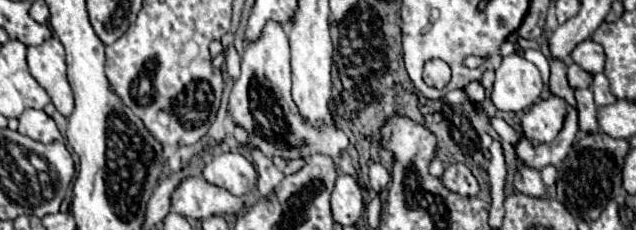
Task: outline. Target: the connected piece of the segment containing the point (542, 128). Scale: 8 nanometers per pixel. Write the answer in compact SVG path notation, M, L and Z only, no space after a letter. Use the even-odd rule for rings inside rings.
M551 96L547 100L539 100L521 116L521 132L535 146L551 142L563 128L565 114L567 102L563 98Z

